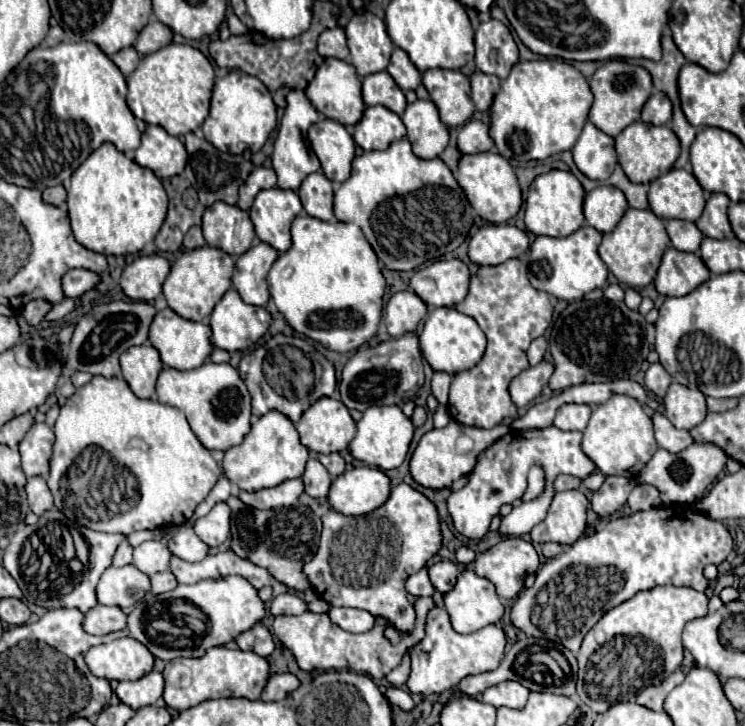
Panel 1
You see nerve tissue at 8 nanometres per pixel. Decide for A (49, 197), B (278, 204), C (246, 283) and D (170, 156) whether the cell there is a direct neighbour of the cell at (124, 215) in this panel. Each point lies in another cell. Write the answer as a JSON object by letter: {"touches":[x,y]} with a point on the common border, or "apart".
{"A":{"touches":[65,197]},"B":"apart","C":"apart","D":{"touches":[147,168]}}

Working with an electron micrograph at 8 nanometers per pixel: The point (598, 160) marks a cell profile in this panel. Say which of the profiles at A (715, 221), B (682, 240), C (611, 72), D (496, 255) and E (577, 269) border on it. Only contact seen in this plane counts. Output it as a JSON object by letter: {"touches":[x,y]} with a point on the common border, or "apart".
{"A":"apart","B":"apart","C":{"touches":[600,129]},"D":"apart","E":"apart"}

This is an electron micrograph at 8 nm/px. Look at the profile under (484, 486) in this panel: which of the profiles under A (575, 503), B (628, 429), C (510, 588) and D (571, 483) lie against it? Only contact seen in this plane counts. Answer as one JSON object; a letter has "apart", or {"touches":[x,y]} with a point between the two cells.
{"A":{"touches":[545,515]},"B":{"touches":[585,453]},"C":{"touches":[512,536]},"D":{"touches":[564,474]}}

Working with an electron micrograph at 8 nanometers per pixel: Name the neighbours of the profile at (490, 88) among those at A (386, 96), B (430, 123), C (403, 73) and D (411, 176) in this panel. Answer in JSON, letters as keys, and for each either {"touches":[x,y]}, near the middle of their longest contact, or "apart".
{"A":"apart","B":"apart","C":"apart","D":"apart"}

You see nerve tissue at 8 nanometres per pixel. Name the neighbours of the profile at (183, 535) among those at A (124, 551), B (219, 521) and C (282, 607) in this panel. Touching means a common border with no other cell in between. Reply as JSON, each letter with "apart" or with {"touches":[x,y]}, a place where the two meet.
{"A":"apart","B":{"touches":[200,538]},"C":"apart"}

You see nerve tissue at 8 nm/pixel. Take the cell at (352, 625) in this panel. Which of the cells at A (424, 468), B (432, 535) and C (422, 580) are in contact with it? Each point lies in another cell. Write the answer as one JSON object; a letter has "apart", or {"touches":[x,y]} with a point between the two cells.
{"A":"apart","B":{"touches":[354,607]},"C":"apart"}

